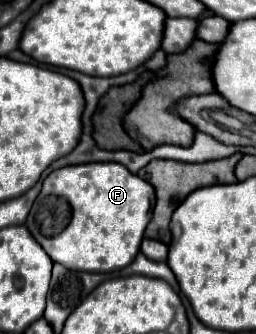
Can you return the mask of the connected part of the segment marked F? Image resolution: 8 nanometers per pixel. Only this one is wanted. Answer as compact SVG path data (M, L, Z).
M117 162L53 170L33 202L25 226L53 262L83 272L113 272L133 262L153 214L153 186Z

